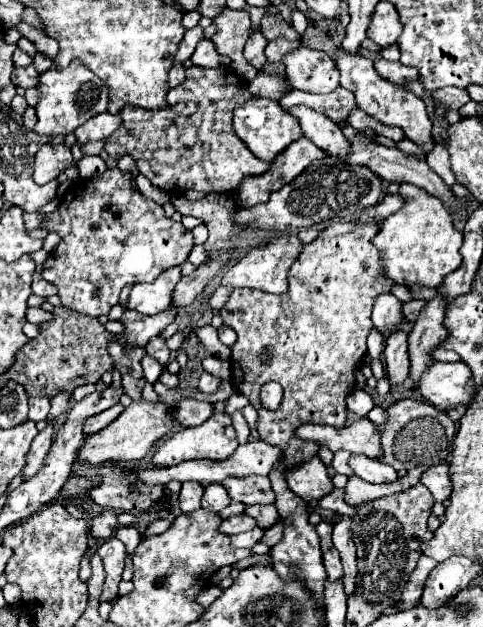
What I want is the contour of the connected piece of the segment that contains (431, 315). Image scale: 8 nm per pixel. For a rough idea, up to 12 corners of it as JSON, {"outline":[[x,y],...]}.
{"outline":[[442,295],[424,305],[408,337],[414,383],[446,339]]}

